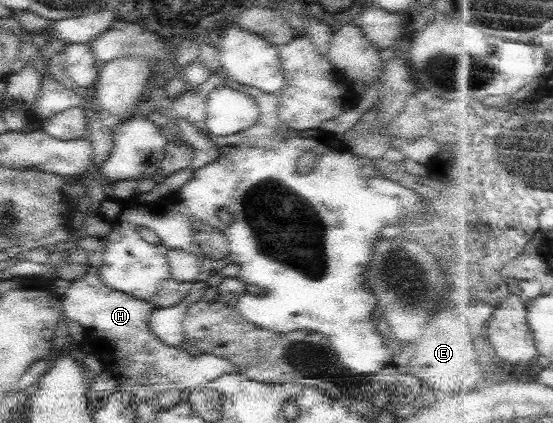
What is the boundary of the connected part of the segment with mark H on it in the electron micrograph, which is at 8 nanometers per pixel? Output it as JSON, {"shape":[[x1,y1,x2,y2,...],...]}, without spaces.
{"shape":[[88,265,86,274,70,283,60,299,63,314,68,321,77,321,83,327,83,337,89,342,90,352,116,379,117,390,130,393,134,406,156,399,156,395,164,391,192,391,205,387,206,383,218,379,220,375,240,373,233,363,216,354,191,356,185,346,166,345,148,325,148,318,154,313,156,305,104,286,98,267]]}

